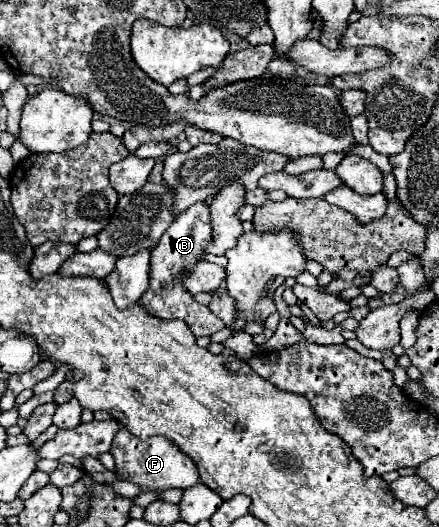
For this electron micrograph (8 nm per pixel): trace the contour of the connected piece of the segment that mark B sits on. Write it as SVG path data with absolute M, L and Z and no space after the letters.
M198 202L192 208L180 212L160 238L160 244L152 250L152 260L150 260L150 288L144 292L140 298L140 304L146 306L146 310L152 316L170 320L170 318L180 318L184 320L194 336L212 336L214 332L222 330L224 322L218 316L212 316L210 308L200 306L194 296L184 288L182 284L182 274L186 268L196 266L200 260L206 256L206 246L212 244L212 220L210 220L210 206L206 202Z

